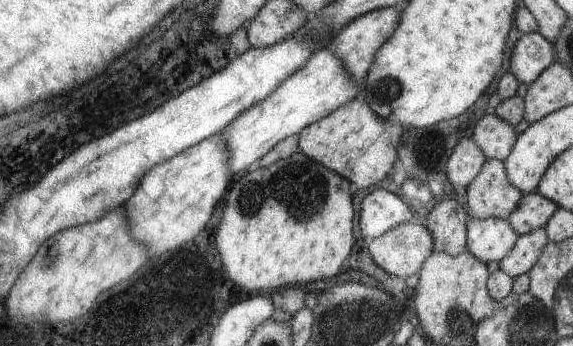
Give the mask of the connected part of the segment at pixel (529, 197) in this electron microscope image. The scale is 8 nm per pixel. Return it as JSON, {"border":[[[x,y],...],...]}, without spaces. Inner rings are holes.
{"border":[[[537,191],[525,193],[506,220],[518,235],[524,235],[535,229],[544,228],[557,208],[556,203],[542,197]]]}

